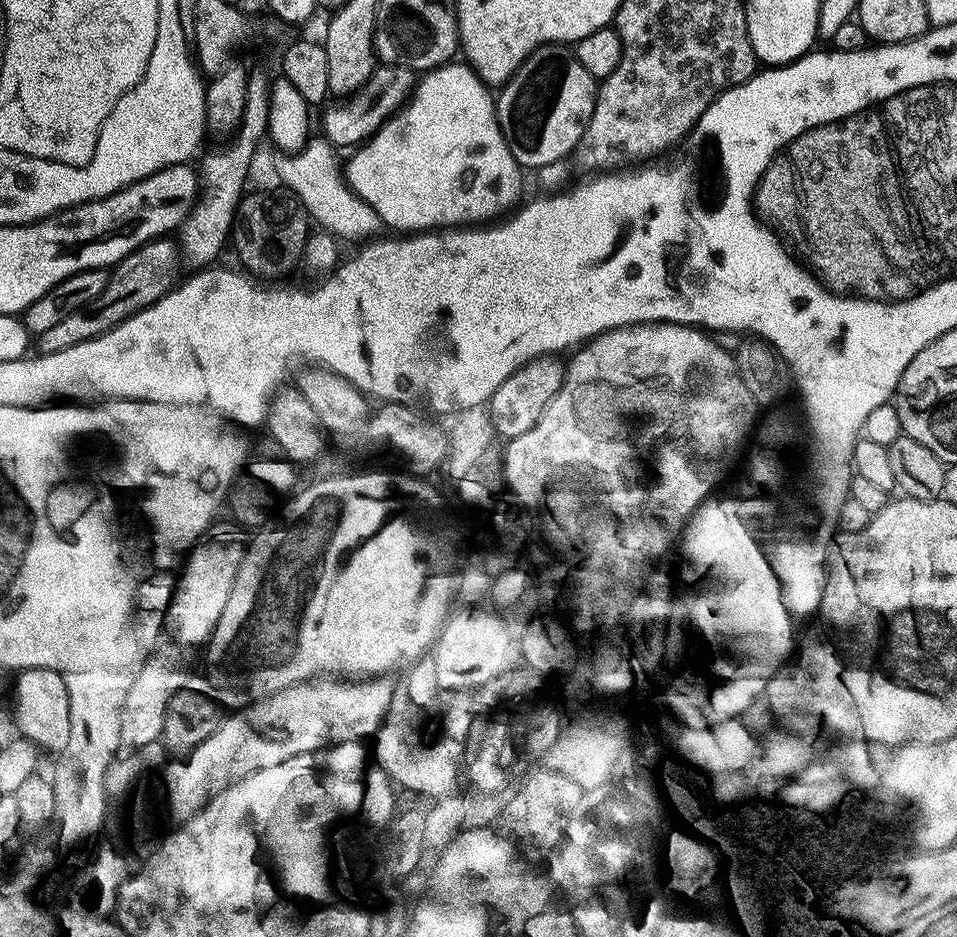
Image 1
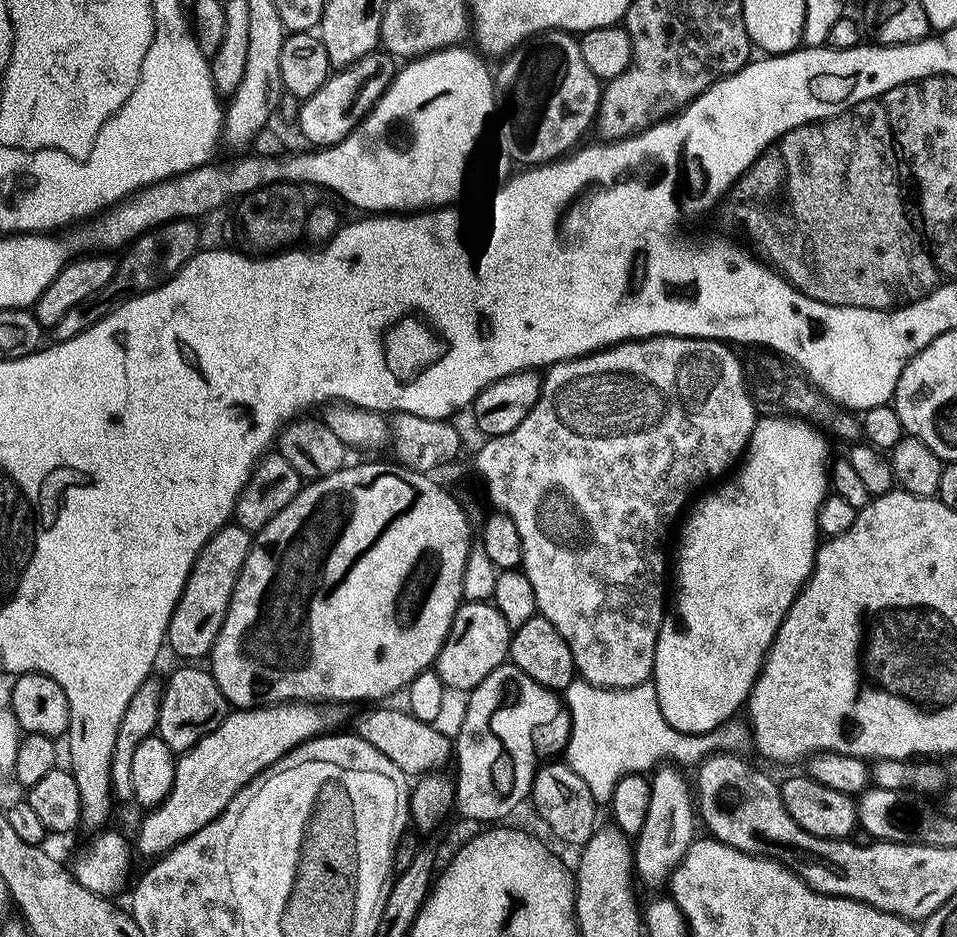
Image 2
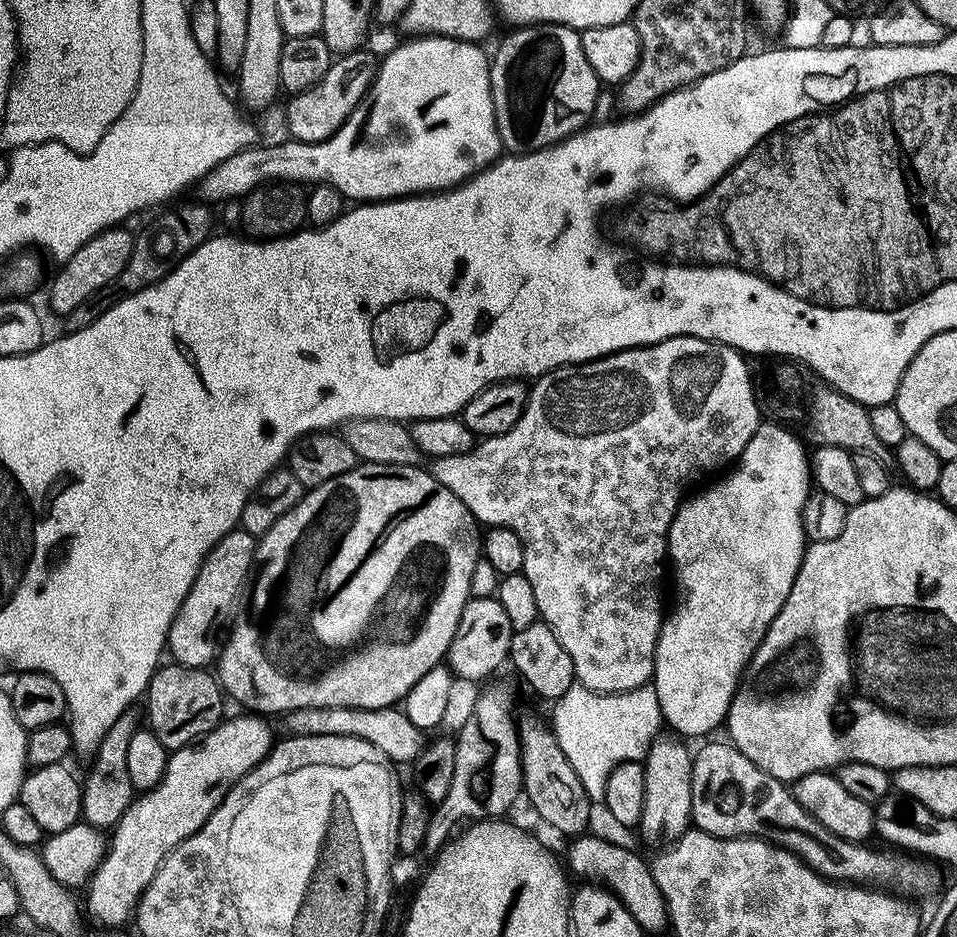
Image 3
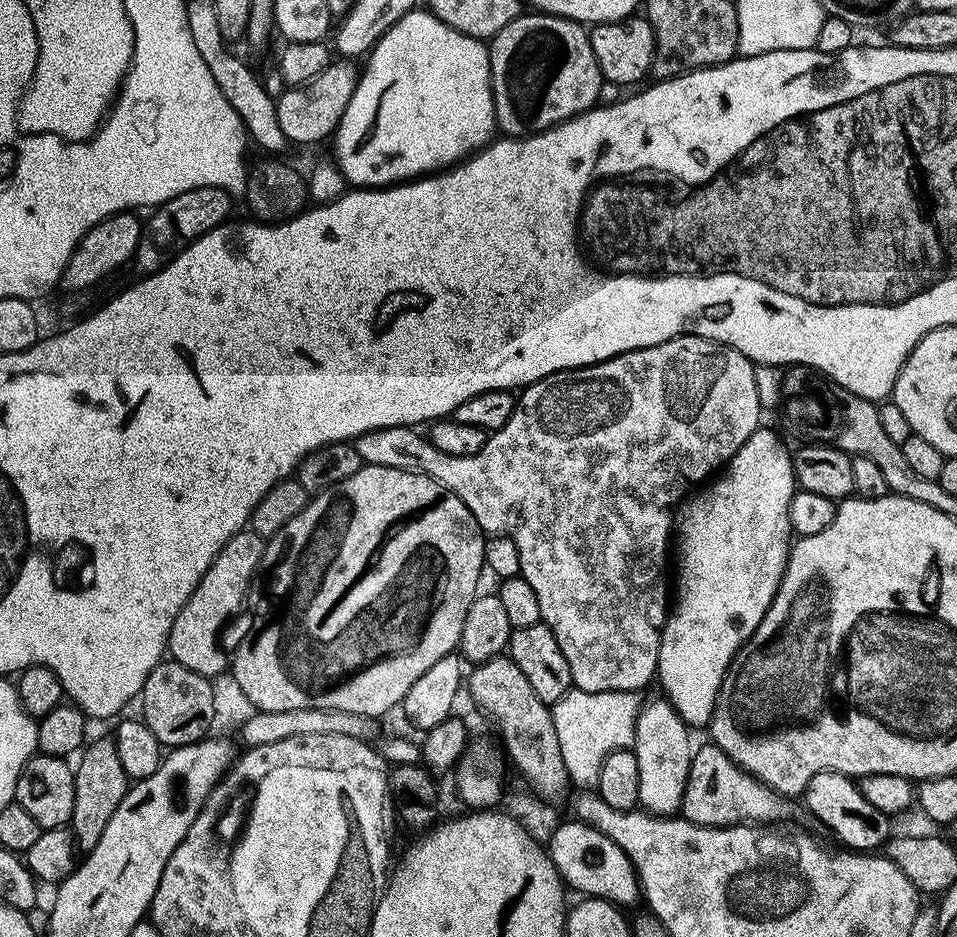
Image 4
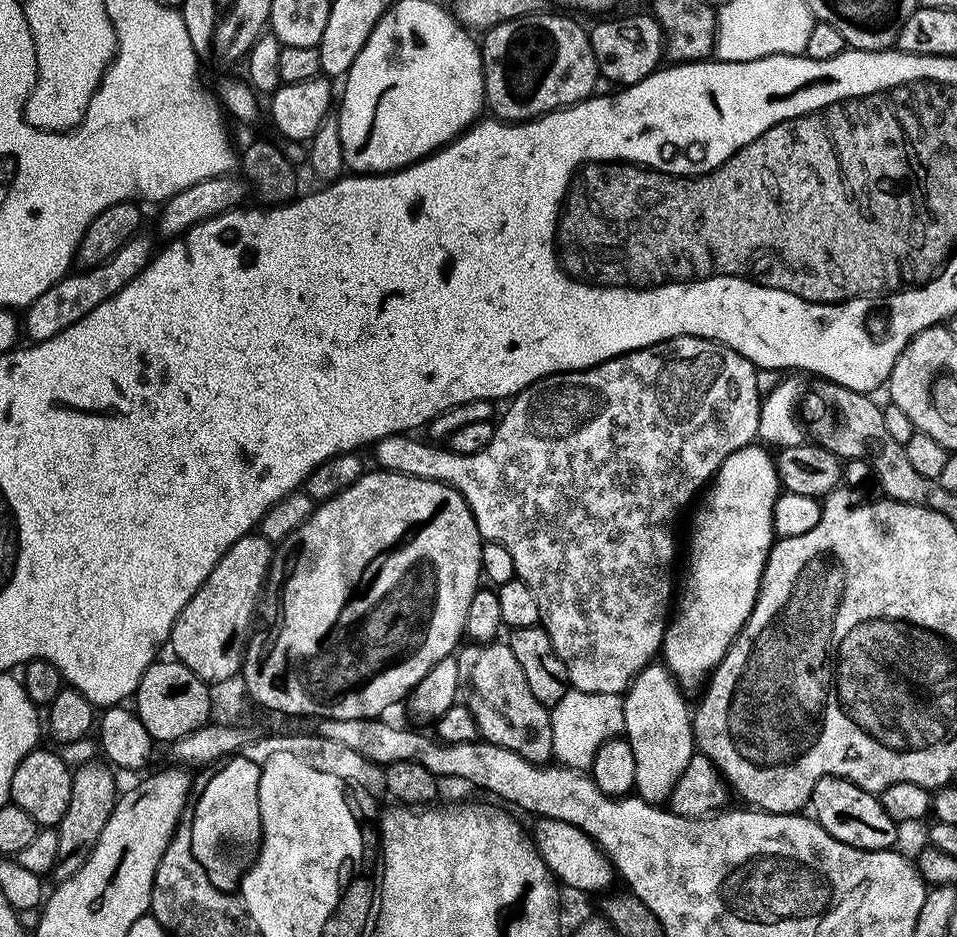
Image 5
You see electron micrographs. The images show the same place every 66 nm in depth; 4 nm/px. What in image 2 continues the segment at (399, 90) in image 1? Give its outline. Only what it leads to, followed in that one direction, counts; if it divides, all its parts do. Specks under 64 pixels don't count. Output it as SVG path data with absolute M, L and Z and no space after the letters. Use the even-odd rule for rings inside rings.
M377 50L358 58L350 66L333 71L326 82L310 98L299 105L294 121L300 132L312 146L327 146L342 142L360 125L366 113L378 102L378 98L392 85L398 64L388 52Z

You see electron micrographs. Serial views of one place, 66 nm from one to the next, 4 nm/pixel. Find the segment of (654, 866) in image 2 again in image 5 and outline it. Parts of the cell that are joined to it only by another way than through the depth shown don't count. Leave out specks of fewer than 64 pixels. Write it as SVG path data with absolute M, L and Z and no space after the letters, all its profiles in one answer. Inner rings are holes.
M663 663L648 664L632 679L623 693L624 702L624 731L630 750L634 750L635 795L645 800L647 804L663 805L671 797L674 786L682 778L690 758L694 755L692 738L692 712L690 704L684 701L685 693L676 682L675 676L668 671Z

